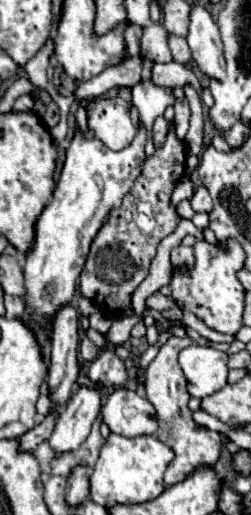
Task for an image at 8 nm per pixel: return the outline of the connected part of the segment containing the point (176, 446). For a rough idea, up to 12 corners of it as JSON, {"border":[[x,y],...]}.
{"border":[[170,338],[150,362],[146,398],[156,436],[176,452],[166,486],[212,468],[220,434],[196,426],[178,364],[190,338]]}

